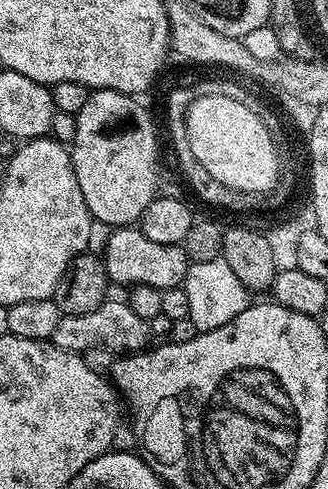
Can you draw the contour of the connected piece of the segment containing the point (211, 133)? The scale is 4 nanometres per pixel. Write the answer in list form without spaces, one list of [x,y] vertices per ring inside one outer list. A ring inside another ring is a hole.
[[[197,95],[188,112],[184,114],[186,125],[186,146],[192,150],[195,162],[202,169],[206,169],[215,180],[232,189],[245,190],[246,193],[262,193],[275,188],[280,182],[282,166],[278,145],[271,139],[266,125],[262,123],[258,115],[252,113],[246,105],[234,101],[234,97],[225,95]]]

